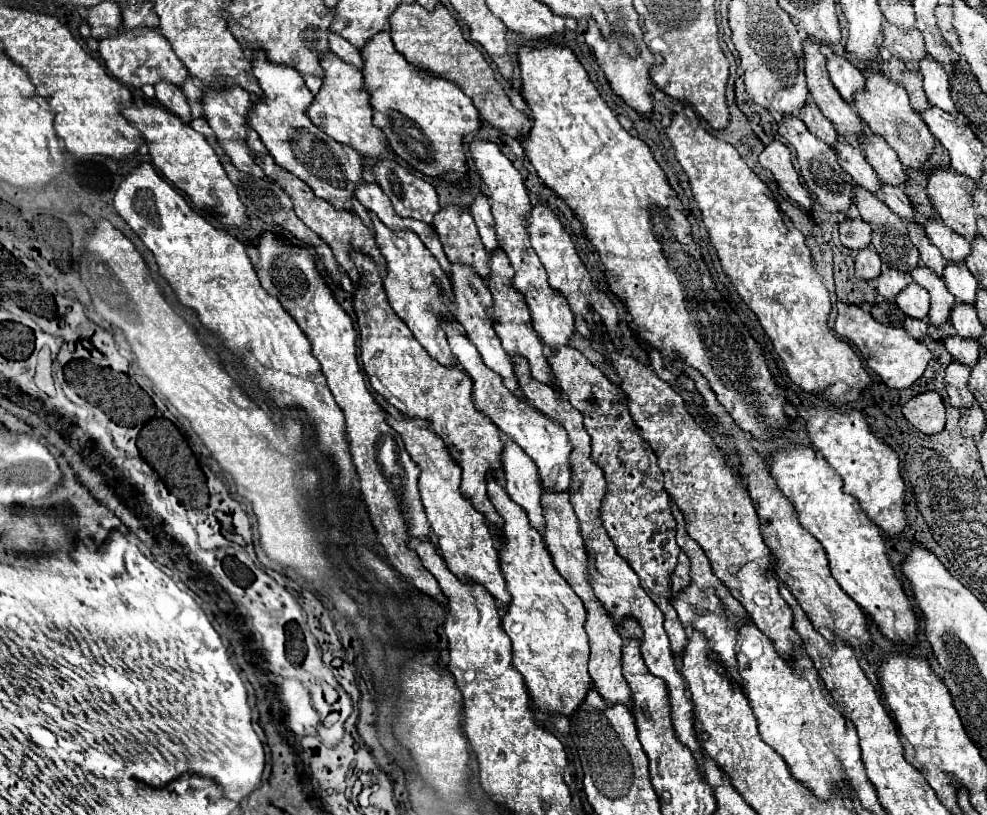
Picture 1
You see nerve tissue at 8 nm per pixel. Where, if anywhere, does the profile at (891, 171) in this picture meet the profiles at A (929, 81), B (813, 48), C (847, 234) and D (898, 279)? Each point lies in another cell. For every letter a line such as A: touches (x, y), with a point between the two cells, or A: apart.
A: apart
B: touches (863, 137)
C: apart
D: apart

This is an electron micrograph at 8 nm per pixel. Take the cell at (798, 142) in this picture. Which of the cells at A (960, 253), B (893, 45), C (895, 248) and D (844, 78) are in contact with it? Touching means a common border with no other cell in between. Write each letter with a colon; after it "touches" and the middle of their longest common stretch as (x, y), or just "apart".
A: apart
B: apart
C: touches (852, 194)
D: apart

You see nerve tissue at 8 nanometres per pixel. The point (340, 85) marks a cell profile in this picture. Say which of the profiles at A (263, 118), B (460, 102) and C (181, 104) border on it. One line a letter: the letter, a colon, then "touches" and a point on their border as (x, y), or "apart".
A: touches (327, 133)
B: touches (371, 110)
C: apart

